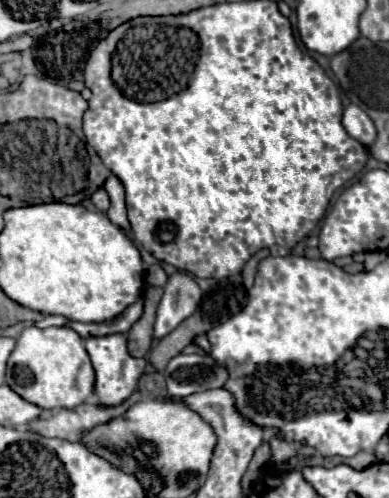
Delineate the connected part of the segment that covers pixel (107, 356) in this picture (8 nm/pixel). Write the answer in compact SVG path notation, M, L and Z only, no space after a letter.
M109 334L109 336L95 336L85 340L87 354L91 356L97 380L95 380L95 394L99 398L99 404L103 406L117 406L121 404L131 392L137 388L137 382L145 370L145 360L143 358L133 358L127 352L127 342L125 334Z

